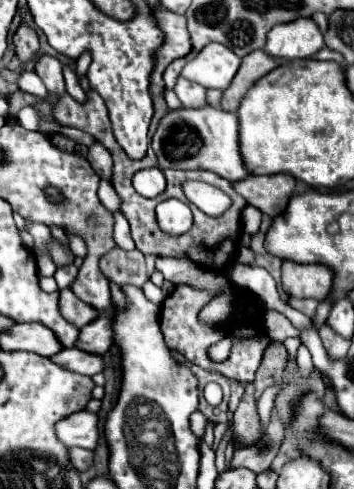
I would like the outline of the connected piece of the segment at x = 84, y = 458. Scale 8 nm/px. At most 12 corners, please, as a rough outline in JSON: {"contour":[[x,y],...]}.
{"contour":[[69,449],[75,469],[87,471],[93,465],[93,451]]}

